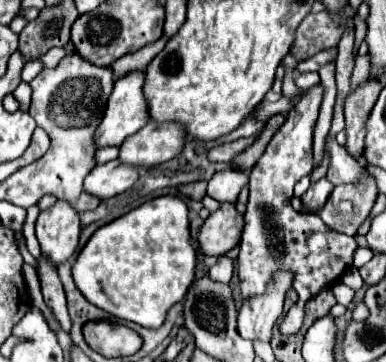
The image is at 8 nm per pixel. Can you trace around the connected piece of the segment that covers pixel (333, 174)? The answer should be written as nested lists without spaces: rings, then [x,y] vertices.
[[[330,135],[326,137],[326,153],[330,157],[330,165],[328,165],[328,173],[326,179],[332,185],[342,185],[342,183],[356,183],[362,175],[362,167],[358,161],[354,161],[348,151],[344,147],[340,147],[336,143],[336,139],[332,139]]]

